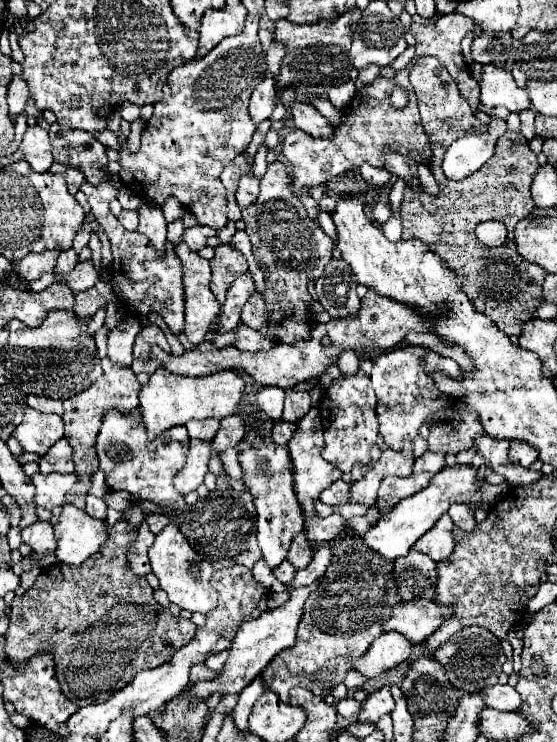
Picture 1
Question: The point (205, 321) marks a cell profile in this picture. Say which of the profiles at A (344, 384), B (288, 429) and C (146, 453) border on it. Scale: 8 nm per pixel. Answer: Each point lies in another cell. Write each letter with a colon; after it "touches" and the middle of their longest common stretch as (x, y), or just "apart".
A: apart
B: apart
C: apart

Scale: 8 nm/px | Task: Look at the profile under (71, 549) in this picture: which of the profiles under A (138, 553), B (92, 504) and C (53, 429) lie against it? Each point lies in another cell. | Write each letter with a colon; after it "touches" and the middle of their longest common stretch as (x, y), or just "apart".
A: apart
B: touches (92, 515)
C: apart

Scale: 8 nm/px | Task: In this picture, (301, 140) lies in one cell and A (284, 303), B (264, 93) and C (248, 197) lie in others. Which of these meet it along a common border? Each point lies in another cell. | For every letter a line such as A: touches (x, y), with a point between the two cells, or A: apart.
A: touches (301, 204)
B: apart
C: apart

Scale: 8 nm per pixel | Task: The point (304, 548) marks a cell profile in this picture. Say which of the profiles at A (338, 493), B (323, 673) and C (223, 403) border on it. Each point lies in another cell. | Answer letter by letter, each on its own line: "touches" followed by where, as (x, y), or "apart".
A: apart
B: touches (308, 539)
C: apart

